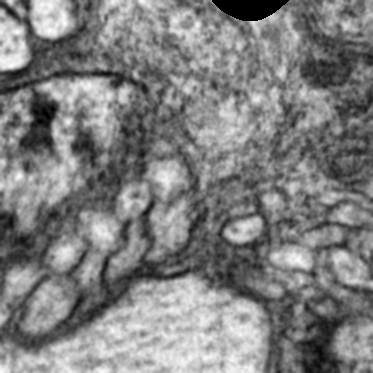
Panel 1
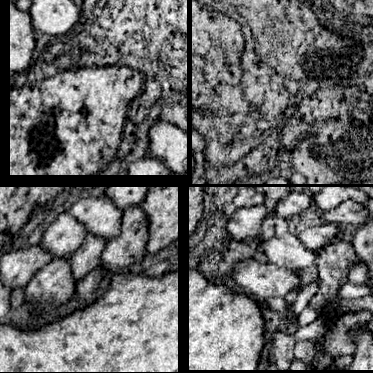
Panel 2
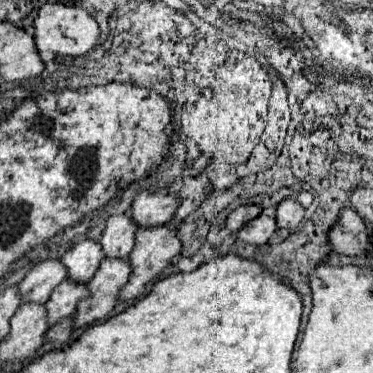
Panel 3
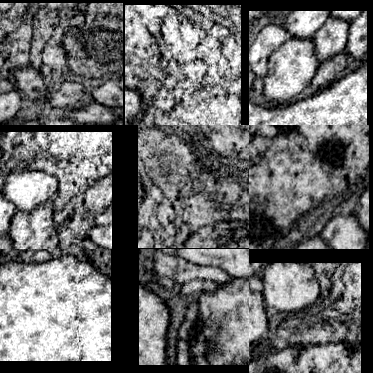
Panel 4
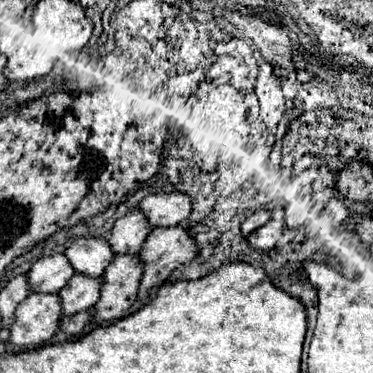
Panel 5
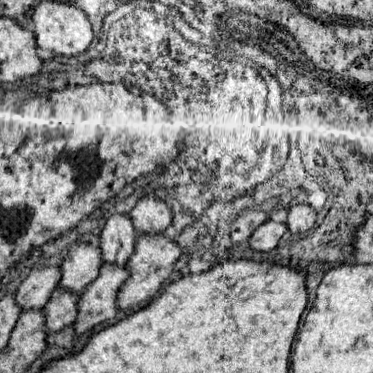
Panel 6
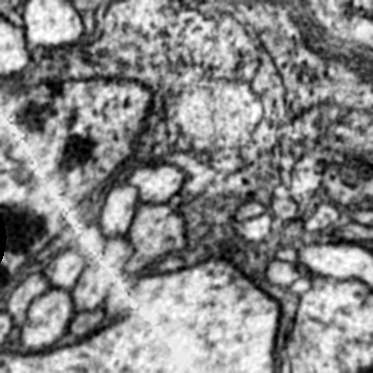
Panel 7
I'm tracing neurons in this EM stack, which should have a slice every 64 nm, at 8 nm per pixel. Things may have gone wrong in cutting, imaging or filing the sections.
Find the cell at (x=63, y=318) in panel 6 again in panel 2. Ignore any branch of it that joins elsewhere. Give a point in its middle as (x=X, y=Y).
(x=84, y=261)

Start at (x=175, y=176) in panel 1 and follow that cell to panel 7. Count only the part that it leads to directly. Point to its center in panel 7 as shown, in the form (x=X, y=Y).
(x=158, y=182)

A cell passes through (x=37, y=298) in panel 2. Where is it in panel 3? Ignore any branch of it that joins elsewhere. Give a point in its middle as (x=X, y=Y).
(x=29, y=325)

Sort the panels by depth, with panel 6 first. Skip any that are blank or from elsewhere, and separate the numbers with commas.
6, 3, 5, 7, 4, 1, 2

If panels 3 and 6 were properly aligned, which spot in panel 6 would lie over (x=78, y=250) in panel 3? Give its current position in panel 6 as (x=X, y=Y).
(x=82, y=247)

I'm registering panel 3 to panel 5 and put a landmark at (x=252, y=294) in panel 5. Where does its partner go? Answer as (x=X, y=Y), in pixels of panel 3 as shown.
(x=240, y=292)

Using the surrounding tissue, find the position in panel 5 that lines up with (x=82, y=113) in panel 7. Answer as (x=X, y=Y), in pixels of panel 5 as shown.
(x=99, y=126)

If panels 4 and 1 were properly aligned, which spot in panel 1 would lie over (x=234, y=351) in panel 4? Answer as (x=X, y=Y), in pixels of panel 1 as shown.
(x=347, y=362)

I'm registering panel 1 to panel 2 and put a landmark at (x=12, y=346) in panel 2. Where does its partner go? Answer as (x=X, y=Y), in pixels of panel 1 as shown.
(x=16, y=353)

